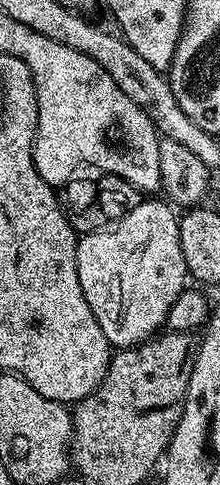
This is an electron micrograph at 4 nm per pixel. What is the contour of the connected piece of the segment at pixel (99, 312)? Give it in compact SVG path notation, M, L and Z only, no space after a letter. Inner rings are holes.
M159 198L140 199L129 214L97 232L84 232L77 240L77 278L81 278L85 302L89 302L97 326L105 330L105 338L116 349L131 348L154 337L166 325L169 306L177 302L177 294L189 280L185 254L181 254L179 216L170 203L155 199Z

